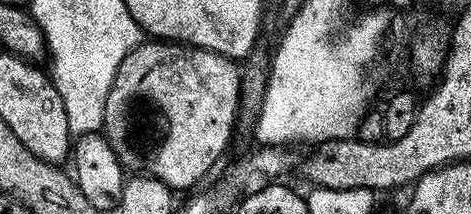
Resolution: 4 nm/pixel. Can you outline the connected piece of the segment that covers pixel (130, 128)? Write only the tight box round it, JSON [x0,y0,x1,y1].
[102,38,241,190]

